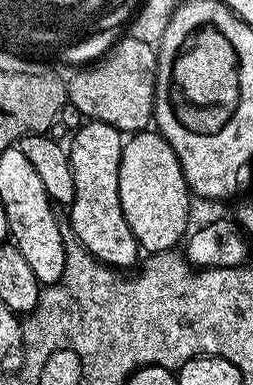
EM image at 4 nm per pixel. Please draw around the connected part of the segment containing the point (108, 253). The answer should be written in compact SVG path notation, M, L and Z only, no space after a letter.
M86 120L81 128L72 134L72 137L73 142L67 145L69 165L73 168L73 210L69 213L69 221L73 224L72 236L80 241L85 250L92 257L97 258L102 265L116 267L121 271L128 270L125 269L128 265L138 264L139 246L131 227L127 227L127 219L119 203L119 163L121 162L123 134L102 121Z

